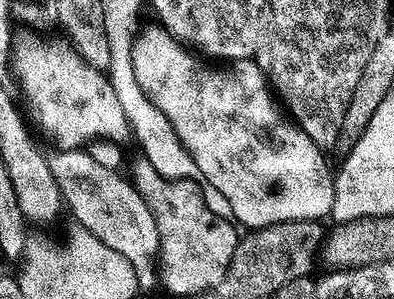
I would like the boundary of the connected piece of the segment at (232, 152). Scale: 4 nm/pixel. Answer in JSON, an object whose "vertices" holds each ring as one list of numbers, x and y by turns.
{"vertices":[[162,25,146,27,144,26,136,34,135,43,131,46,133,73,137,77,137,85,141,85,141,89,149,97,149,101,153,101,153,105,157,105,157,109,161,109,161,113,165,113,165,117,169,117,169,125,173,125,181,145,189,153,189,157,193,157,202,182,213,185,213,189,219,190,225,197,225,201,229,201,229,205,233,208,233,213,235,214,234,222,239,225,244,223,244,228,254,229,272,226,274,223,279,222,295,222,298,219,319,221,323,219,322,215,324,217,330,216,333,197,335,196,333,167,330,167,323,160,323,155,325,155,324,148,317,146,309,137,309,133,305,133,305,129,301,129,298,123,281,106,280,100,273,94,273,88,267,82,267,77,263,74,261,68,252,59,232,59,224,62,222,65,212,65,206,58,200,57,198,54,188,50,166,27]]}

